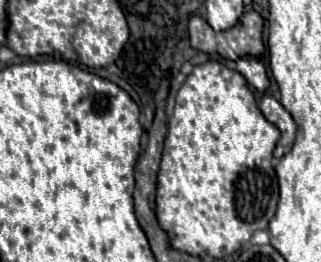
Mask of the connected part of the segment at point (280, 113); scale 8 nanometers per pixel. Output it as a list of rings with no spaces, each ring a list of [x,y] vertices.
[[[264,95],[258,107],[264,113],[264,117],[270,123],[274,123],[280,129],[280,133],[282,133],[282,137],[280,137],[276,149],[274,149],[274,157],[282,157],[284,153],[290,151],[290,147],[292,147],[292,143],[296,139],[296,123],[290,117],[290,113],[270,95]]]

